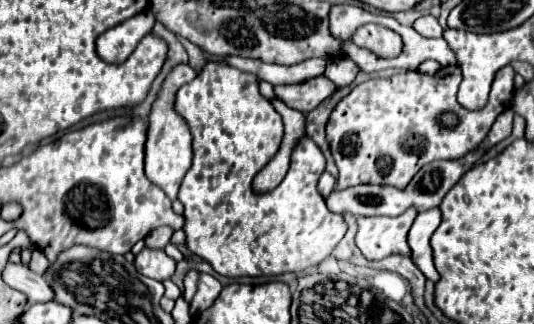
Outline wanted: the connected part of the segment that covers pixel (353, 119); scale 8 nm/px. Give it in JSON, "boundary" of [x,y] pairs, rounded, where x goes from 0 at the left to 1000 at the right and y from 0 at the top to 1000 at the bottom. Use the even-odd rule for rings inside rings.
{"boundary":[[[835,204],[813,235],[749,222],[730,241],[670,259],[629,321],[610,383],[610,432],[618,432],[618,463],[637,531],[633,580],[667,568],[730,568],[757,580],[794,506],[828,494],[828,481],[861,488],[884,469],[910,426],[929,358],[955,333],[963,302],[963,210],[944,204],[929,222],[918,309],[895,346],[873,340],[854,315],[861,253],[861,210]],[[835,346],[858,358],[850,395],[828,395],[820,358]]]}

